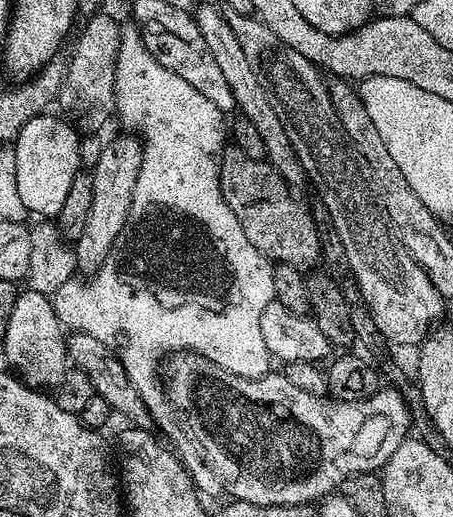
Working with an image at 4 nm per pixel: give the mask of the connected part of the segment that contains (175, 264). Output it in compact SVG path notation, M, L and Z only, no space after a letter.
M134 27L124 28L119 35L115 113L143 142L143 158L127 222L91 276L71 278L52 294L53 309L68 330L91 334L112 348L148 414L159 420L160 427L169 436L179 436L173 449L195 480L195 488L203 495L220 492L219 476L204 463L194 443L186 435L180 435L180 426L173 420L173 410L161 384L161 362L168 355L190 351L216 361L230 373L242 377L264 376L263 365L272 364L273 358L265 347L265 339L261 339L261 311L275 300L273 265L245 239L237 215L229 211L219 189L219 159L229 141L224 113L213 107L201 91L185 83L181 75L173 75L173 71L161 67L161 63L149 55L139 30Z

